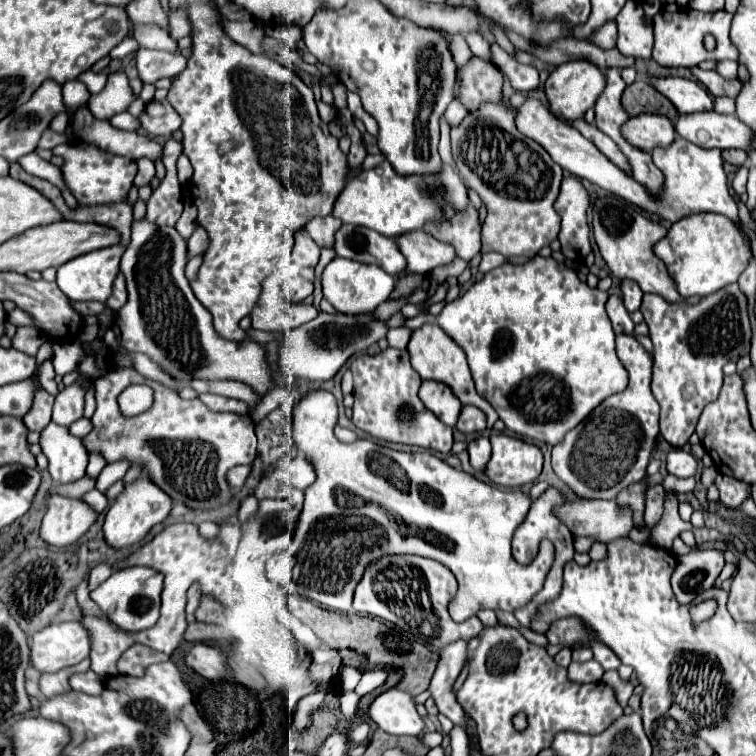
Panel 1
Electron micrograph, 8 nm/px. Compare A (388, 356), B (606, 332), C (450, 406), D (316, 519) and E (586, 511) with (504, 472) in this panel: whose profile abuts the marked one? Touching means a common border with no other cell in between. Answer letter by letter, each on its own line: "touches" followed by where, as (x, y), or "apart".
A: apart
B: touches (522, 438)
C: apart
D: touches (503, 487)
E: apart

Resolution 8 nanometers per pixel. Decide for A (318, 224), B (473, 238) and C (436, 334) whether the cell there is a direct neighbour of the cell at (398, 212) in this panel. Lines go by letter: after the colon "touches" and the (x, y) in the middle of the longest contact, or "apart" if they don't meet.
A: touches (337, 218)
B: touches (446, 221)
C: apart

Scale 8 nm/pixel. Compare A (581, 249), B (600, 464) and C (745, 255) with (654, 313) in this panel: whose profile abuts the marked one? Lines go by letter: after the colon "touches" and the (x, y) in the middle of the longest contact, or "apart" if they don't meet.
A: apart
B: touches (653, 395)
C: touches (719, 289)

